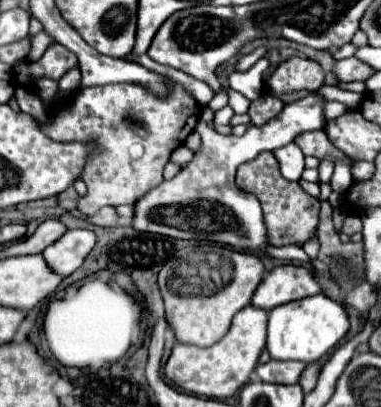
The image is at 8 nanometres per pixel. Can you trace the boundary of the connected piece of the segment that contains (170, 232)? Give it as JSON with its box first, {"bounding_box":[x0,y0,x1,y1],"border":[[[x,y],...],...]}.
{"bounding_box":[132,94,324,252],"border":[[[310,94],[294,104],[284,106],[284,110],[264,126],[250,126],[240,138],[222,136],[211,124],[200,120],[196,126],[196,132],[202,138],[200,150],[194,154],[192,162],[186,164],[172,180],[164,180],[146,196],[136,200],[132,228],[138,232],[154,232],[170,238],[218,242],[234,250],[264,252],[268,240],[260,202],[234,184],[234,174],[240,164],[254,160],[260,152],[282,148],[294,142],[302,132],[320,130],[324,126],[322,106],[324,100],[316,94]]]}

